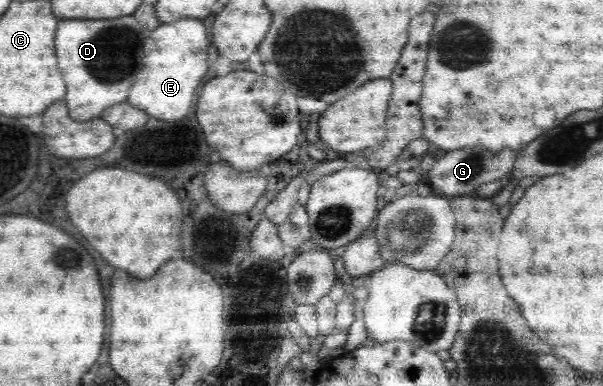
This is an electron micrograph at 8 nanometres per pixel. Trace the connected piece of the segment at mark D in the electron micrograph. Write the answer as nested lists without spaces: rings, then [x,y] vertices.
[[[134,16],[115,19],[62,20],[56,30],[58,64],[68,86],[66,104],[70,118],[86,121],[99,117],[114,104],[124,103],[130,86],[144,66],[144,42],[148,31]]]

